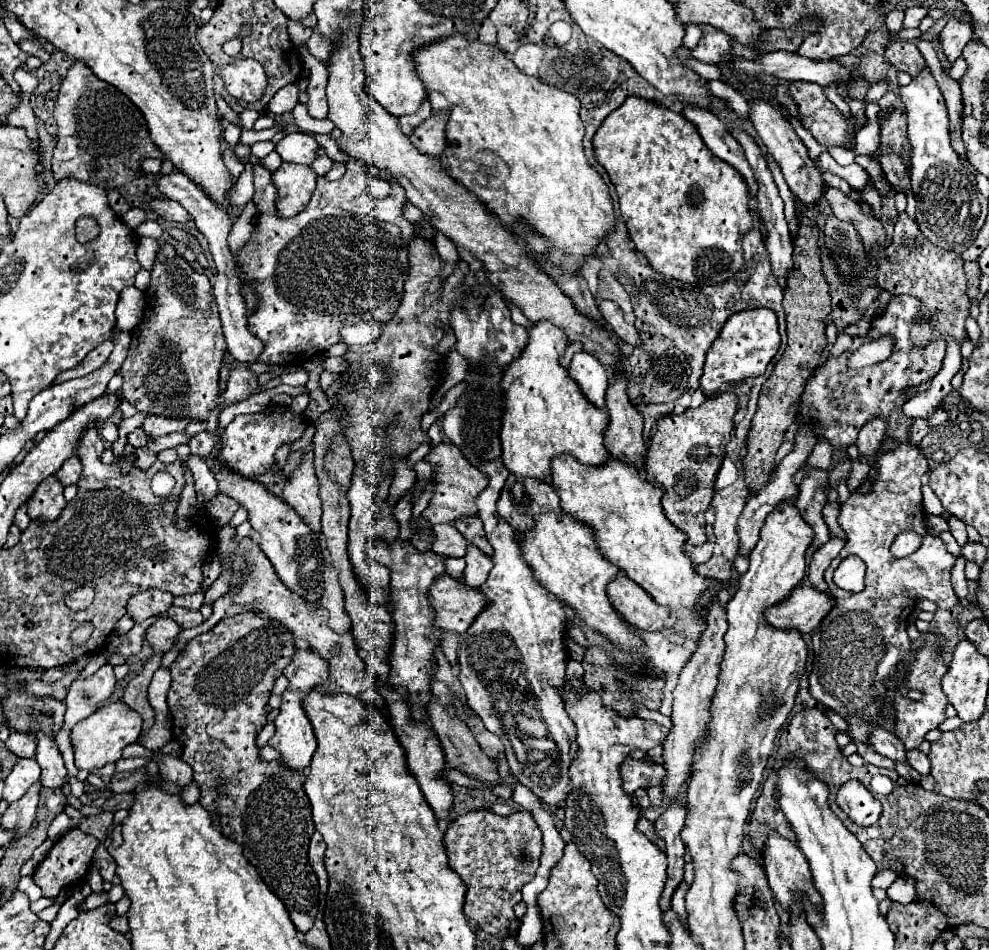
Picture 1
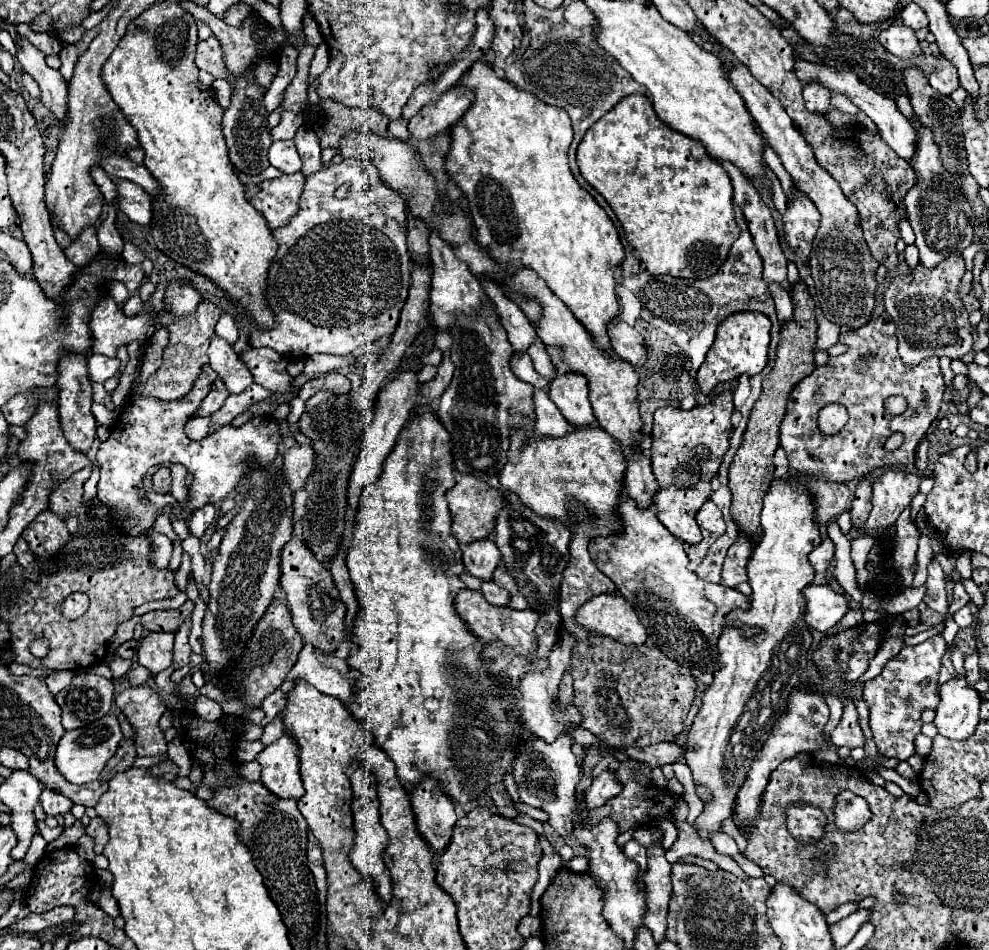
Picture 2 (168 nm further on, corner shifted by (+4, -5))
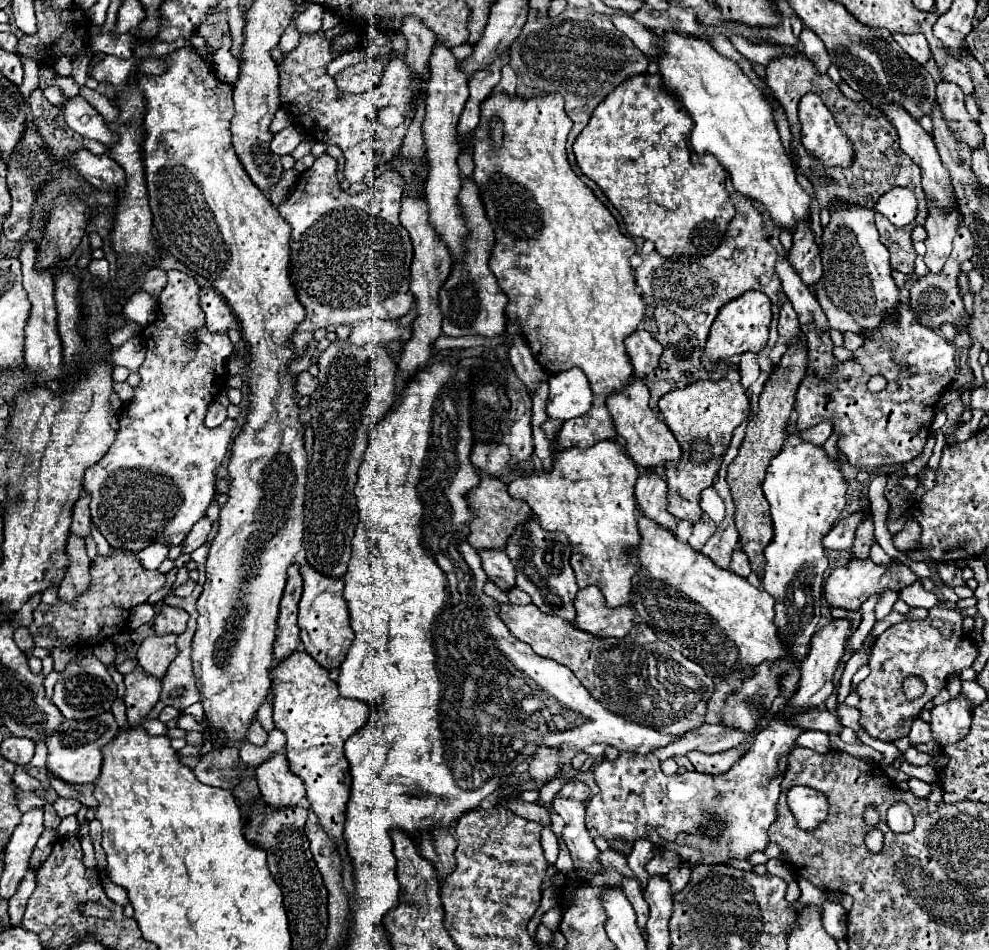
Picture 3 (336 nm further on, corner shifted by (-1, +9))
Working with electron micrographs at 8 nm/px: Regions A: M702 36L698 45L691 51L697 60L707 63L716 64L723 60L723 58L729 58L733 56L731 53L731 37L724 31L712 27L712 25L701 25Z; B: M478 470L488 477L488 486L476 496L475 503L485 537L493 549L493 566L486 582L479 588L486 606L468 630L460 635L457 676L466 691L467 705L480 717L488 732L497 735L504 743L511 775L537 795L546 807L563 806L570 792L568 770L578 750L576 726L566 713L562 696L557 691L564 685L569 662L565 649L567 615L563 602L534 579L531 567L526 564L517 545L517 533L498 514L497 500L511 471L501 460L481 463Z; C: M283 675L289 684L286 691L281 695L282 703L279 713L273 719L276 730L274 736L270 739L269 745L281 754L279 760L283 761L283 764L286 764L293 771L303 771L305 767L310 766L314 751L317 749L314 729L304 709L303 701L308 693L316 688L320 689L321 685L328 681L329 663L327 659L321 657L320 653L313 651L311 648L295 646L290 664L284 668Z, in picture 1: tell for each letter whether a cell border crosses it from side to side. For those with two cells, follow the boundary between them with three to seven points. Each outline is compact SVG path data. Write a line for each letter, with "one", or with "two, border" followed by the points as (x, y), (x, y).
A: one
B: one
C: one

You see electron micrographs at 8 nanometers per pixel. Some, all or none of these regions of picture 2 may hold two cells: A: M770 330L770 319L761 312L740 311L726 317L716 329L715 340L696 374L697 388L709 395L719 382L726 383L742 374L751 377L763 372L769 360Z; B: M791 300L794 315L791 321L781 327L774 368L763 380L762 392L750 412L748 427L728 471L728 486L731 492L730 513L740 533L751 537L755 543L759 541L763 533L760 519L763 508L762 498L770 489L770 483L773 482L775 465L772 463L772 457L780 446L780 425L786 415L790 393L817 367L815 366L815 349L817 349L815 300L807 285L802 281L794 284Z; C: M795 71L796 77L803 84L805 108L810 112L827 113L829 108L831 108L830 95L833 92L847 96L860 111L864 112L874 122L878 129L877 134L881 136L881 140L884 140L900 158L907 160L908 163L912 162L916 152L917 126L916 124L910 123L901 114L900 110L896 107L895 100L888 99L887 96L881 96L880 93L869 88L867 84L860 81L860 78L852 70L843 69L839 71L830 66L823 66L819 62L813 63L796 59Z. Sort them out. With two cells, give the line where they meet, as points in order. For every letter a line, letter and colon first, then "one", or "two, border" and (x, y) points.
A: one
B: one
C: two, border (803, 85), (815, 80), (821, 83), (830, 93)

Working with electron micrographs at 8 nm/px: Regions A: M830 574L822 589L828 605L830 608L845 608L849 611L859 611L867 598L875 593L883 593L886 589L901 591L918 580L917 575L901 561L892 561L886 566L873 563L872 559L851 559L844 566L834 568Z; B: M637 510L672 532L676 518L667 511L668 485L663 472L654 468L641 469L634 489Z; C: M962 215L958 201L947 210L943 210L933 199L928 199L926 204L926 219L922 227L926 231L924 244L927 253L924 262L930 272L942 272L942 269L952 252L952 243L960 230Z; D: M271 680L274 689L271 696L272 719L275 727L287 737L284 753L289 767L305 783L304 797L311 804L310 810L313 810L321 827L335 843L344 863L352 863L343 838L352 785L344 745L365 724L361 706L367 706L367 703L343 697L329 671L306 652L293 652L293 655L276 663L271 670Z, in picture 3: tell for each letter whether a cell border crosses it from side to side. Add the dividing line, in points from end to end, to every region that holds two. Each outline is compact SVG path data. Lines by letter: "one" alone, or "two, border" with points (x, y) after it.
A: one
B: one
C: one
D: one

